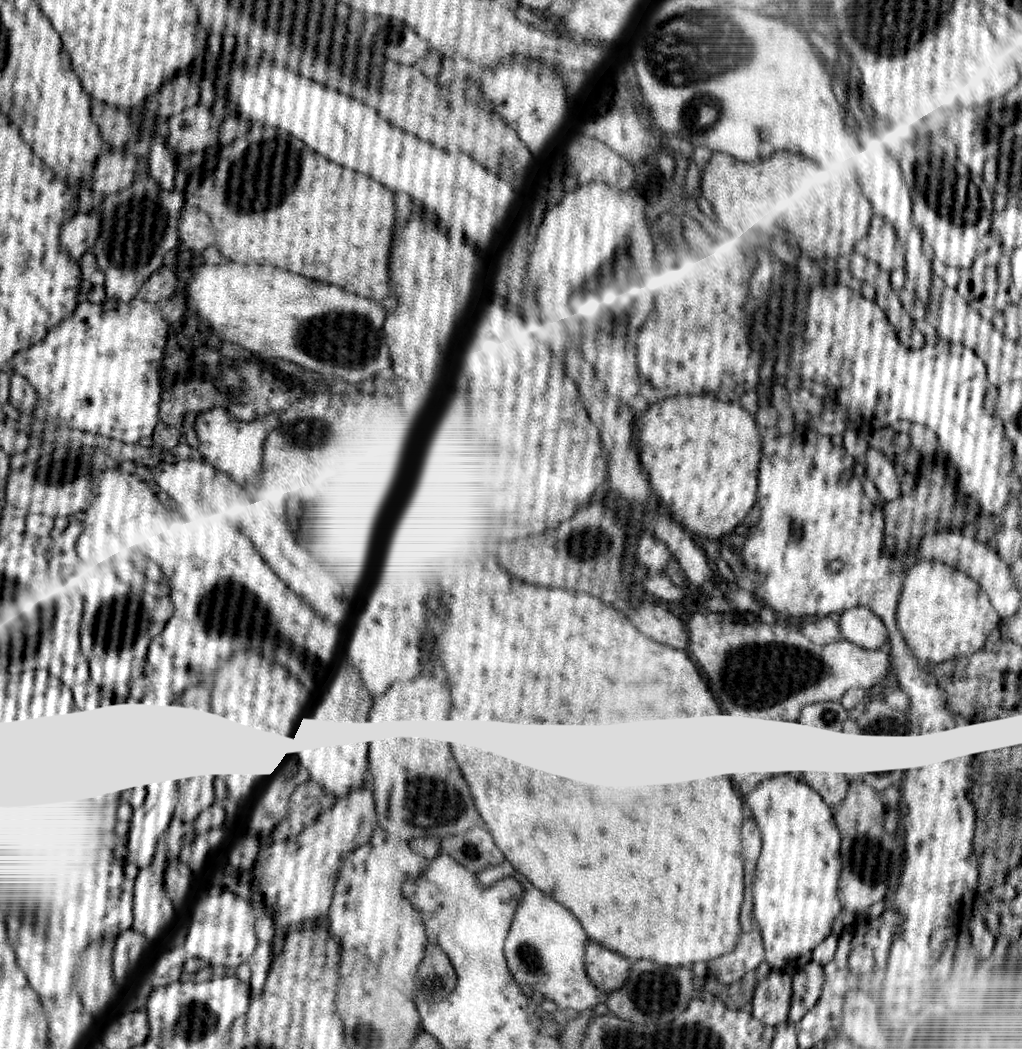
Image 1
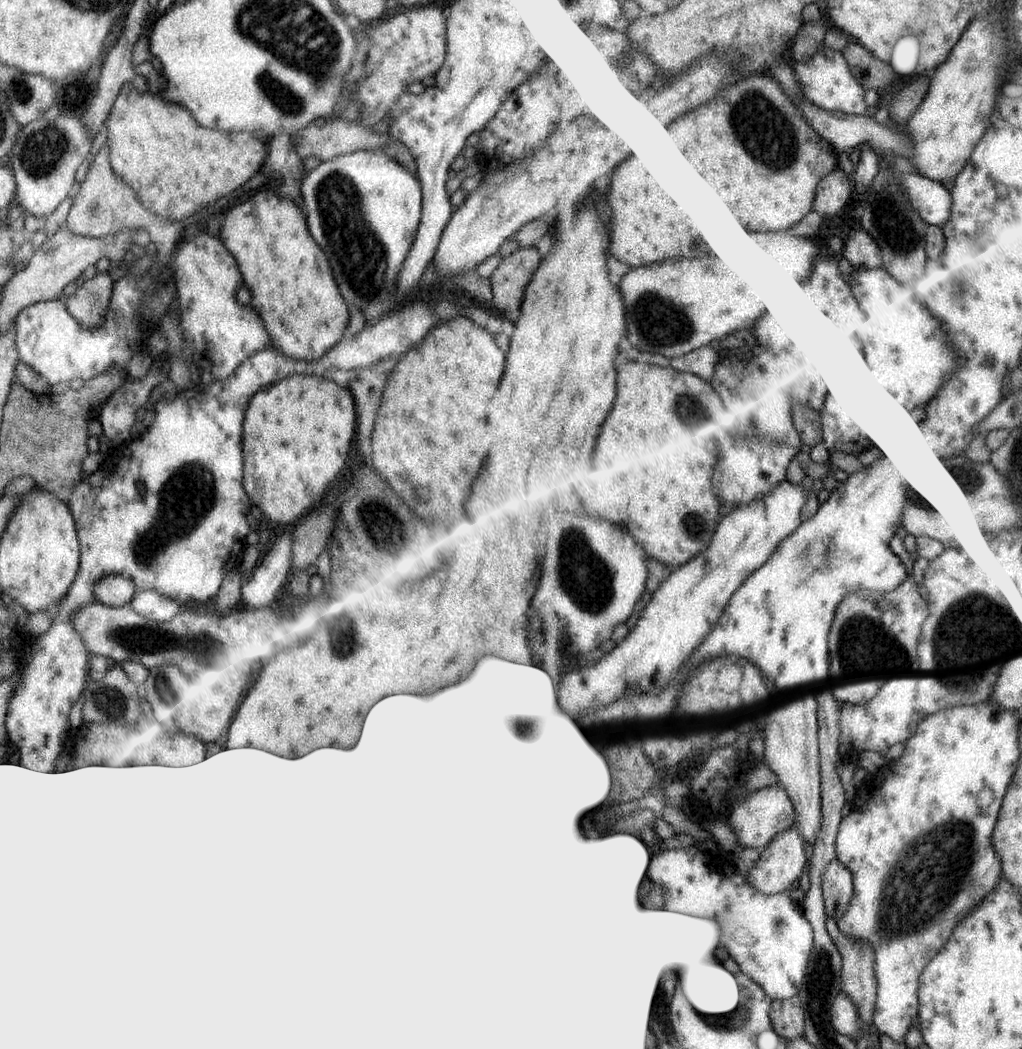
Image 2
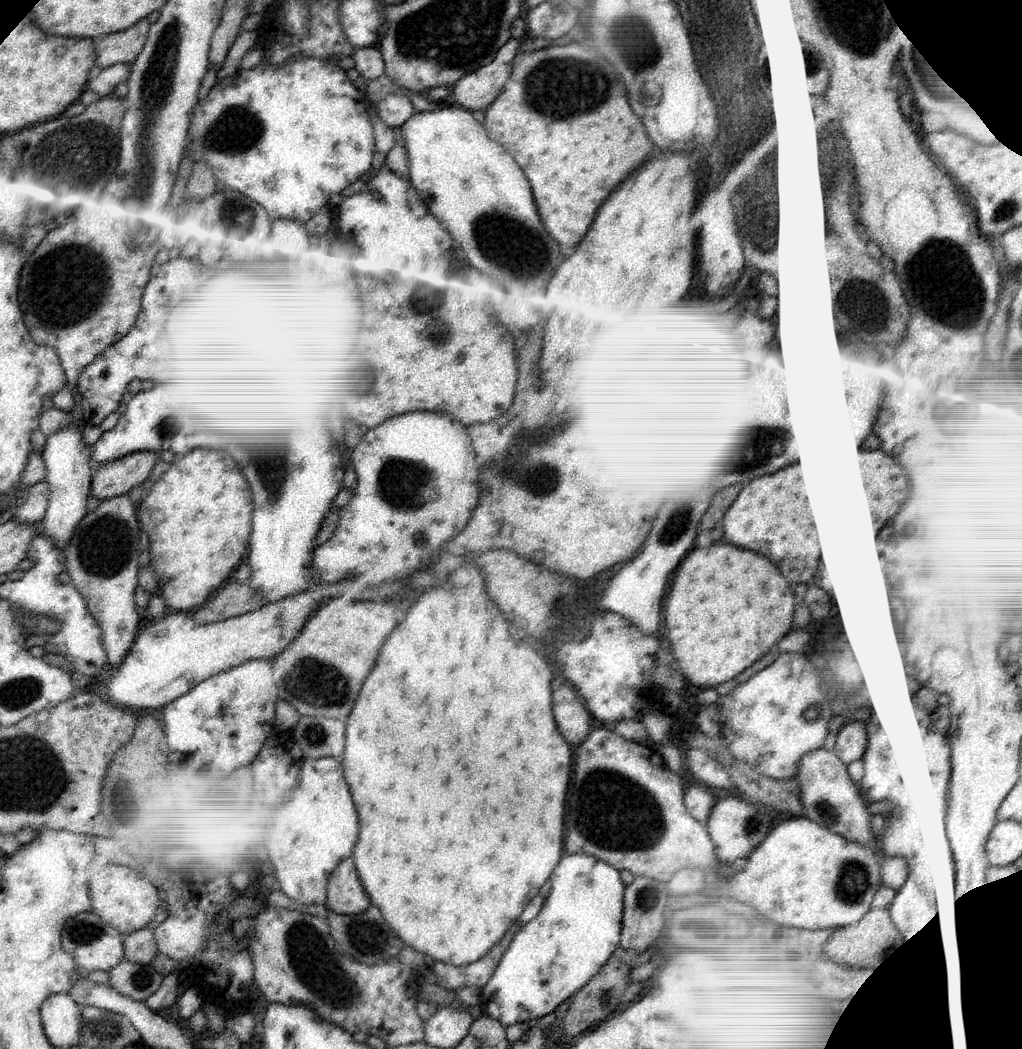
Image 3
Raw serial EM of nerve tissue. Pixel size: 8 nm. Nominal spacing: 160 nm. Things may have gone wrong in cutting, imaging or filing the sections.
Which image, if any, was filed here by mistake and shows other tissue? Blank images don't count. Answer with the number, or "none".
none

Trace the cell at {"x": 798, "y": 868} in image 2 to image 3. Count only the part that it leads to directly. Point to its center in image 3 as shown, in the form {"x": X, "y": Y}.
{"x": 67, "y": 455}

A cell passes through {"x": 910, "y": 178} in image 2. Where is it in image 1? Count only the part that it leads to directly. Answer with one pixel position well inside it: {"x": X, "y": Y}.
{"x": 77, "y": 236}

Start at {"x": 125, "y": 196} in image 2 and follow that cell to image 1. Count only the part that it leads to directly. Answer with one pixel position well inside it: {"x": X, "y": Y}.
{"x": 884, "y": 245}

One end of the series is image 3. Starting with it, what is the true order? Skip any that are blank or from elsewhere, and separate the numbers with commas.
3, 1, 2

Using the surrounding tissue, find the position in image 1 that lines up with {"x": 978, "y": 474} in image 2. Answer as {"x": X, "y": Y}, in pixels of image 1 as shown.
{"x": 17, "y": 466}

